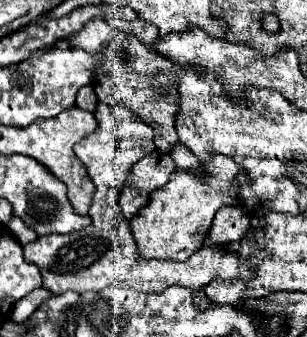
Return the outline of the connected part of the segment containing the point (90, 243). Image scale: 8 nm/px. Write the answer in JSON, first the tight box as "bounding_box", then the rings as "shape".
{"bounding_box":[24,103,254,295],"shape":[[[100,103],[94,111],[98,127],[94,133],[86,135],[74,145],[76,157],[86,167],[88,177],[92,179],[96,193],[92,197],[92,207],[88,217],[92,223],[76,233],[68,235],[48,235],[38,237],[32,243],[24,245],[24,259],[34,263],[42,277],[44,289],[50,289],[54,295],[64,291],[104,291],[112,283],[126,285],[144,293],[162,293],[170,285],[182,285],[188,289],[204,289],[214,279],[242,279],[250,281],[254,277],[252,269],[236,257],[236,253],[226,251],[226,247],[202,247],[188,261],[162,261],[162,259],[142,259],[138,255],[132,229],[120,209],[120,191],[126,183],[126,177],[136,161],[154,151],[154,133],[140,121],[132,111],[124,107],[112,107]]]}

